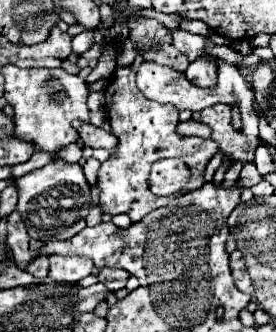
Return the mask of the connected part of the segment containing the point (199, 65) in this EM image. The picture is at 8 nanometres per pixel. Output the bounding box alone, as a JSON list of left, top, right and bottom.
[186,56,218,88]

